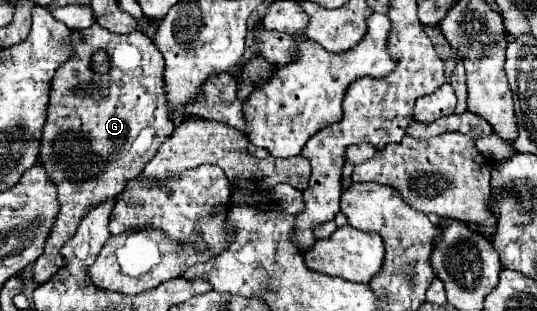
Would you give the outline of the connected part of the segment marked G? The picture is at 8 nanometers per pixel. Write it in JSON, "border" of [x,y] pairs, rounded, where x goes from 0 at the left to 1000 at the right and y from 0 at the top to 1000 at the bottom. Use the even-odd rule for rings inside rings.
{"border":[[[177,71],[169,90],[140,96],[132,109],[132,141],[143,174],[125,193],[99,251],[95,334],[73,489],[73,527],[91,553],[110,611],[114,682],[95,740],[80,823],[73,823],[61,849],[61,900],[69,913],[84,913],[88,900],[95,900],[95,887],[106,881],[106,868],[121,855],[114,797],[143,746],[147,707],[169,669],[199,650],[203,637],[218,637],[229,617],[236,579],[266,553],[270,527],[289,502],[296,463],[311,450],[311,437],[318,437],[318,424],[326,418],[322,386],[311,373],[311,302],[304,296],[307,206],[285,129],[277,129],[266,103],[244,103],[236,116],[210,109]],[[184,154],[199,161],[203,174],[205,215],[199,238],[181,238],[169,225],[169,180]]]}

